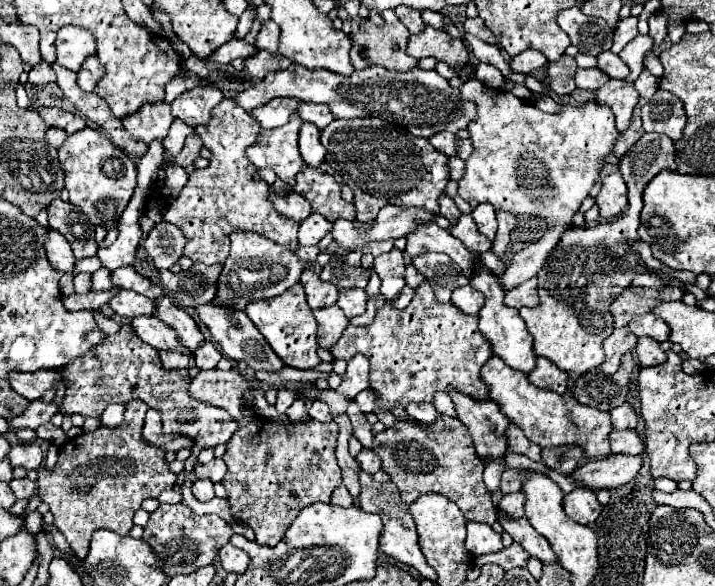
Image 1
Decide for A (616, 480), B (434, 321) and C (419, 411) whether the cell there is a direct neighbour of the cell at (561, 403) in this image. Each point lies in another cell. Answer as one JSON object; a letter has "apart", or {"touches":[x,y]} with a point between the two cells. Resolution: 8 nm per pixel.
{"A":{"touches":[600,458]},"B":{"touches":[484,381]},"C":"apart"}

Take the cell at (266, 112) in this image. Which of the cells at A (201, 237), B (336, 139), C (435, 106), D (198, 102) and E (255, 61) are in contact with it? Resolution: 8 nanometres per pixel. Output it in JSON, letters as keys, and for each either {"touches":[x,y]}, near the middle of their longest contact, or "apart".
{"A":{"touches":[255,119]},"B":"apart","C":{"touches":[275,98]},"D":"apart","E":"apart"}

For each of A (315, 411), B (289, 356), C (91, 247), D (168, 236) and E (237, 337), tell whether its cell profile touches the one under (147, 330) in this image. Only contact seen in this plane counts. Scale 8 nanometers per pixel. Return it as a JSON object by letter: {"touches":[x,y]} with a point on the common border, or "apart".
{"A":"apart","B":"apart","C":"apart","D":"apart","E":"apart"}

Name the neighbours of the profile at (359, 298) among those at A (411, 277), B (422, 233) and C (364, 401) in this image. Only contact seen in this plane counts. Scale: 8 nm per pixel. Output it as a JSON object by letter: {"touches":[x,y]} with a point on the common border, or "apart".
{"A":"apart","B":"apart","C":"apart"}

